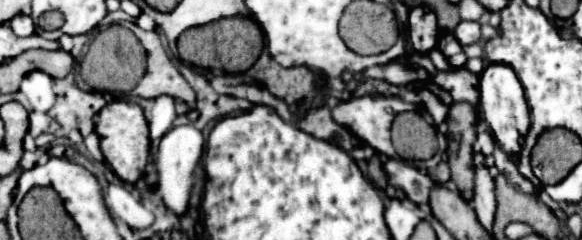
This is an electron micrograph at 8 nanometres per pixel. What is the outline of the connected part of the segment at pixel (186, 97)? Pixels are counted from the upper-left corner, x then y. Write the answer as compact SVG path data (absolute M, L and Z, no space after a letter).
M124 21L124 27L134 31L134 35L140 39L148 53L148 71L140 79L140 83L132 89L132 95L154 99L160 95L170 95L174 99L184 101L188 107L196 105L196 93L186 83L186 79L178 73L178 69L172 65L170 57L166 55L160 37L156 31L142 31L136 23Z

